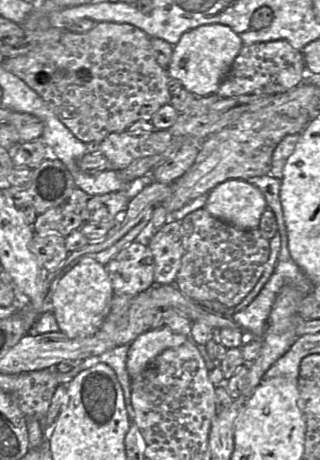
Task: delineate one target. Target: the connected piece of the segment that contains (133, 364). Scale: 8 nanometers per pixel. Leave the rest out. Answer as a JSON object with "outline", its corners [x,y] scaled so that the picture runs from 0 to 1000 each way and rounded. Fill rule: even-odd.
{"outline":[[[469,715],[406,746],[397,772],[397,804],[413,824],[441,813],[506,763],[556,754],[591,737],[525,715]]]}

